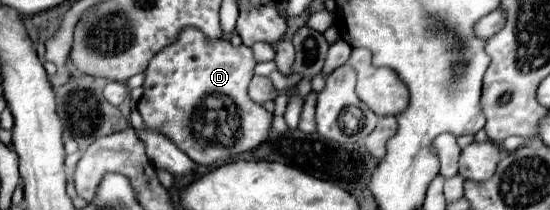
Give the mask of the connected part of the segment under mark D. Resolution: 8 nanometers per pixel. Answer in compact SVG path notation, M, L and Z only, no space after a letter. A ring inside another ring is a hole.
M183 29L179 41L161 49L145 69L143 97L137 103L137 109L149 129L161 131L175 145L191 157L195 163L213 167L219 163L233 161L239 153L255 149L267 139L267 131L271 127L271 113L261 105L253 103L247 95L247 85L253 77L253 51L247 45L233 47L227 39L207 41L207 37L199 29Z

